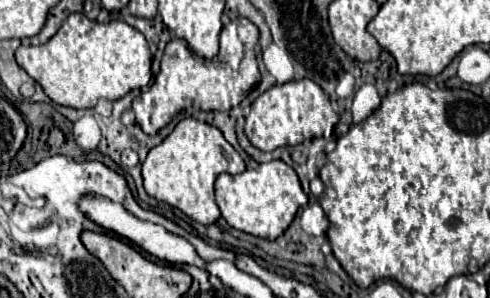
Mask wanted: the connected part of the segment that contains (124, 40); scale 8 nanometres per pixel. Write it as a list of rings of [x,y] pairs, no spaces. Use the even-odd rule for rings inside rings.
[[[70,14],[60,30],[42,46],[20,46],[16,62],[34,78],[46,96],[70,108],[94,108],[100,98],[120,100],[130,90],[148,86],[152,54],[146,38],[122,20],[98,24],[84,14]]]

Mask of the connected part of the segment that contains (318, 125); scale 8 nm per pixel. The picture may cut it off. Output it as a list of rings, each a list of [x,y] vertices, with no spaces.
[[[296,80],[276,84],[252,102],[252,110],[246,116],[244,132],[252,146],[264,152],[272,152],[280,146],[296,146],[306,138],[330,138],[338,122],[338,114],[332,110],[328,96],[312,80]]]

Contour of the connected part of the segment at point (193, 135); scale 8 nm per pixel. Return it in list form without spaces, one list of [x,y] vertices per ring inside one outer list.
[[[184,118],[162,144],[148,152],[142,164],[142,178],[148,196],[182,210],[200,224],[214,224],[220,218],[220,208],[214,200],[214,180],[224,172],[240,174],[244,170],[244,160],[224,140],[218,128],[198,122],[196,118]]]

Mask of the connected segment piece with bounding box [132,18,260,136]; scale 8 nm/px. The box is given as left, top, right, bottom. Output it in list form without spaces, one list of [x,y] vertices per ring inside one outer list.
[[[236,18],[223,26],[219,39],[219,52],[216,58],[204,60],[190,52],[188,42],[174,38],[168,42],[160,66],[160,74],[148,92],[134,98],[132,110],[136,114],[136,124],[150,136],[164,128],[176,114],[186,108],[196,108],[204,112],[230,110],[239,105],[254,86],[260,82],[258,62],[256,62],[256,42],[258,28],[246,20]]]

